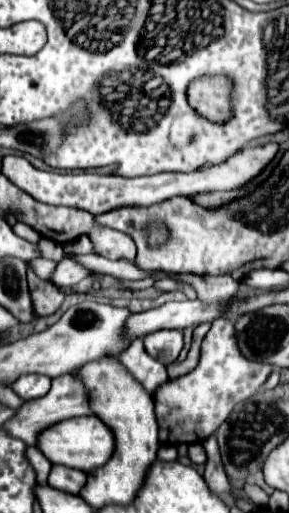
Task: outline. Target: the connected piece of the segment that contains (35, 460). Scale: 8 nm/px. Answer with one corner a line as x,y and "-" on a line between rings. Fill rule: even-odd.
30,447
28,459
30,459
30,463
32,463
32,467
34,467
36,475
38,475
38,483
40,483
40,485
46,483
46,479
48,479
48,475
50,475
50,469
52,469
52,463
40,453
38,447

